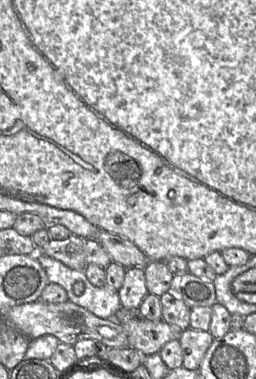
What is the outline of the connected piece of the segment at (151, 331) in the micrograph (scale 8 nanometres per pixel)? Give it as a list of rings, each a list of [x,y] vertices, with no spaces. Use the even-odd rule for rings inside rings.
[[[137,309],[137,316],[136,317],[132,317],[130,319],[126,320],[125,322],[119,322],[119,323],[123,326],[123,329],[126,332],[129,347],[138,351],[142,356],[148,356],[150,354],[159,353],[160,349],[167,342],[174,340],[174,339],[178,340],[181,332],[184,331],[184,330],[177,328],[176,326],[173,326],[173,325],[166,323],[163,320],[150,321],[150,320],[145,319],[145,318],[142,318],[142,317],[138,316],[138,309]]]

